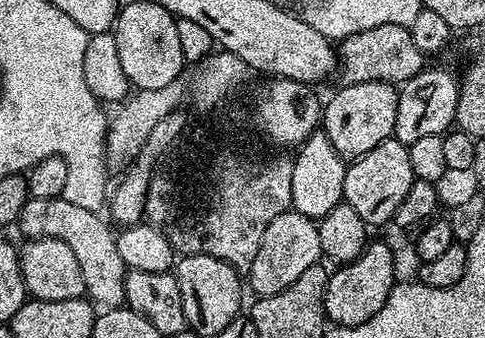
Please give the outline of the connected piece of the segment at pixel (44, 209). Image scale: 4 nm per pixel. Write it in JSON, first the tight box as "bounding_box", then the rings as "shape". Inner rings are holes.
{"bounding_box":[16,197,128,309],"shape":[[[64,197],[54,198],[54,199],[36,199],[30,198],[28,202],[24,205],[24,209],[20,213],[20,217],[18,218],[16,227],[17,230],[20,229],[26,234],[25,238],[27,240],[31,239],[59,239],[60,241],[64,241],[64,245],[68,245],[68,249],[72,249],[72,253],[76,256],[76,262],[80,265],[80,273],[84,273],[84,285],[86,286],[86,295],[89,296],[91,300],[99,308],[105,309],[107,307],[120,307],[123,306],[124,300],[126,298],[126,294],[124,293],[124,289],[122,288],[122,282],[126,280],[126,272],[128,270],[125,263],[123,263],[122,258],[120,257],[120,253],[118,252],[118,244],[112,238],[112,231],[110,235],[110,229],[112,229],[111,224],[107,222],[105,218],[101,219],[103,216],[99,214],[97,211],[89,211],[88,209],[80,209],[80,205],[72,205],[72,201],[68,201]]]}

